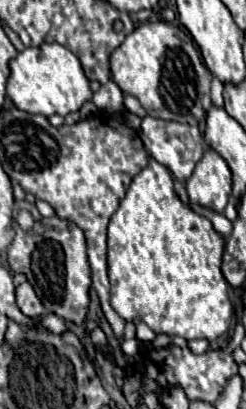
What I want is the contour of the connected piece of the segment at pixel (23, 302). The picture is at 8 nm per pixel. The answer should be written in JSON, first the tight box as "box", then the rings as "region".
{"box":[17,282,45,316],"region":[[[23,282],[21,286],[17,286],[17,306],[21,308],[23,314],[27,316],[41,316],[45,312],[39,296],[33,292],[33,286],[29,282]]]}

